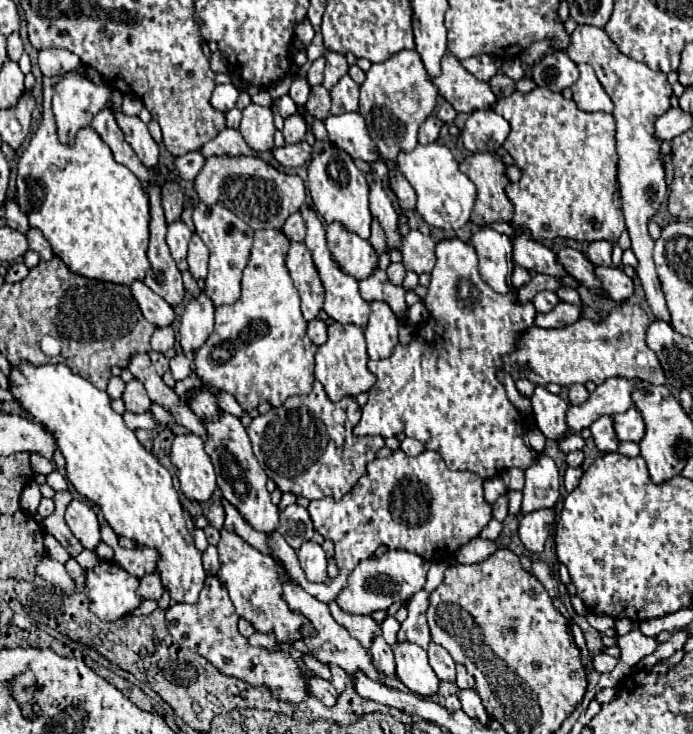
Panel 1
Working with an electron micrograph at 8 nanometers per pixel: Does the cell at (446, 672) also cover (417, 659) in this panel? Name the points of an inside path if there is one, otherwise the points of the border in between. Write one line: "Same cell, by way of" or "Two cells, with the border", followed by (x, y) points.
Two cells, with the border (426, 649), (428, 653), (429, 665), (431, 665), (433, 671), (435, 671), (435, 673), (437, 674), (437, 677), (440, 679), (440, 682)

